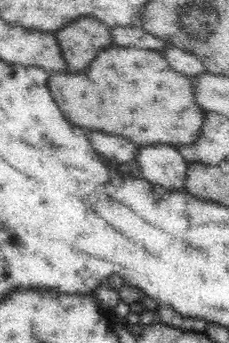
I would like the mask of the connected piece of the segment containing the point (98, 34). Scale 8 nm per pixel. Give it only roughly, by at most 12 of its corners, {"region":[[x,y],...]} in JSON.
{"region":[[95,18],[65,24],[54,36],[69,73],[89,70],[115,45]]}

